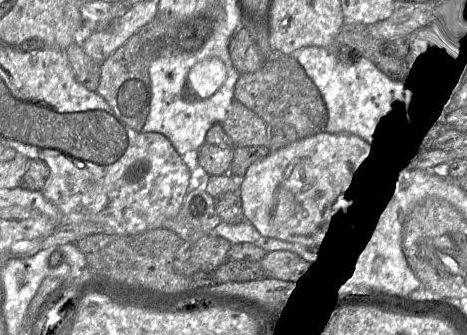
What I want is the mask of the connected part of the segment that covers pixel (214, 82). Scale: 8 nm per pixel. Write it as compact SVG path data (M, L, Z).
M206 58L197 62L187 76L189 93L197 99L205 99L212 95L222 84L225 71L222 63L214 58Z

